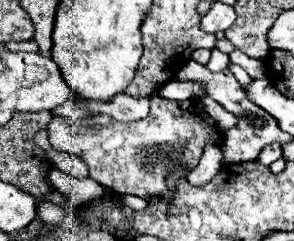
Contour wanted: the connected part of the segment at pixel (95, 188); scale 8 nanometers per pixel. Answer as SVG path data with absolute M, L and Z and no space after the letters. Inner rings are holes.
M52 168L48 174L50 182L54 184L56 190L60 190L64 196L70 200L70 204L76 206L86 206L90 200L102 198L104 196L104 186L100 186L92 178L72 178L66 172L60 172L58 168Z

